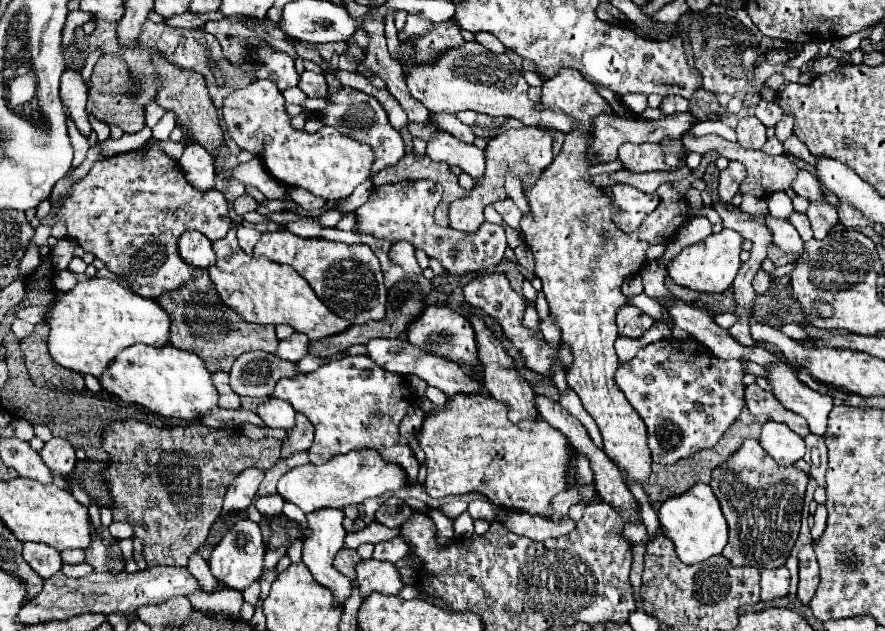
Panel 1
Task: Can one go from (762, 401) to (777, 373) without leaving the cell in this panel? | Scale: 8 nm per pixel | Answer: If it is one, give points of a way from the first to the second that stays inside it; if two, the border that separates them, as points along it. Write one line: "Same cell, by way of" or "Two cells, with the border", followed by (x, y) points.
Two cells, with the border (774, 393), (776, 398), (786, 408), (789, 408), (793, 413), (799, 414), (805, 419), (811, 433)

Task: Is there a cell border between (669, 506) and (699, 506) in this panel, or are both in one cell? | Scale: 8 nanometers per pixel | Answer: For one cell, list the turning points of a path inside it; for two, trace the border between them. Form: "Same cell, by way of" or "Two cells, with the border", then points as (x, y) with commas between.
Same cell, by way of (684, 503)

